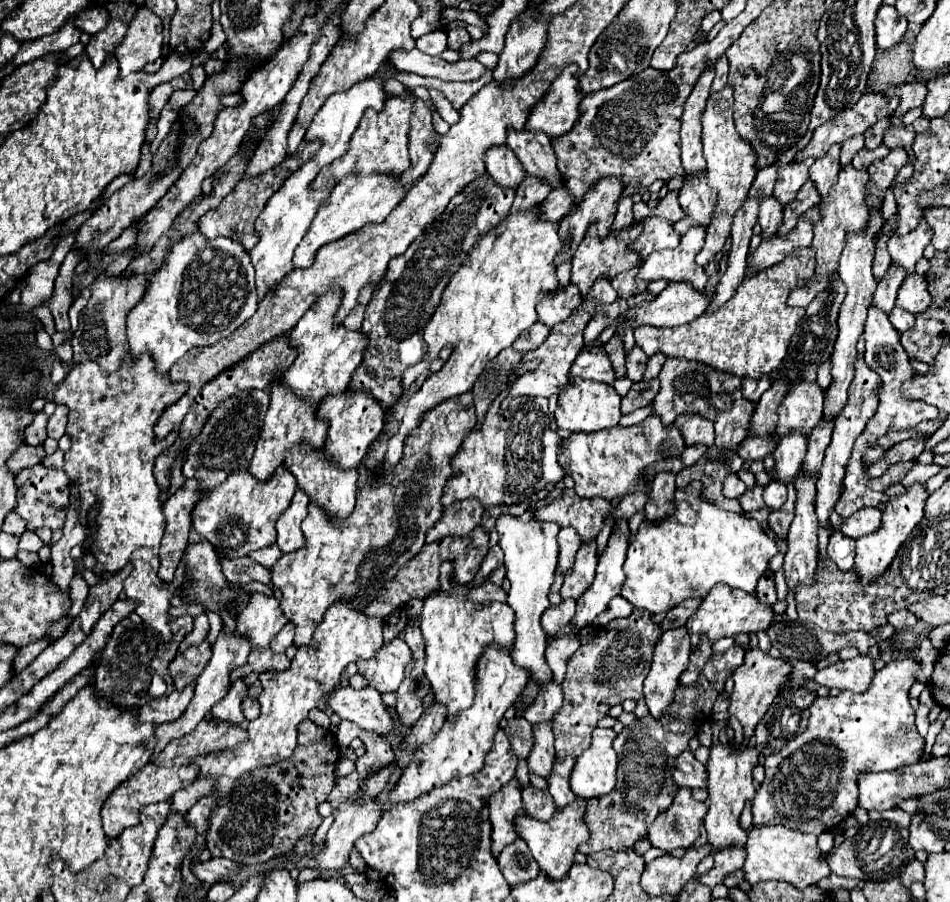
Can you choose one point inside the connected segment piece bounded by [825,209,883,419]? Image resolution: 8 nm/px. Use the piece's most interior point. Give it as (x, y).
(855, 266)

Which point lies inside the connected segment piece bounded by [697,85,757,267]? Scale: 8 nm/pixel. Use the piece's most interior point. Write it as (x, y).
(731, 162)

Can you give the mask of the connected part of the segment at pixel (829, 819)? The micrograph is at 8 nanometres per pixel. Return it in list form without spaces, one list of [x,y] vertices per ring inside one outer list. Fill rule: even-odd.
[[[915,659],[891,661],[879,669],[863,693],[849,689],[839,691],[835,697],[817,697],[811,705],[811,717],[807,729],[791,739],[781,751],[765,757],[765,779],[759,785],[753,799],[753,823],[755,825],[783,825],[803,833],[821,835],[831,827],[837,827],[857,807],[857,775],[863,771],[893,771],[901,765],[921,761],[925,739],[917,733],[915,711],[909,705],[909,689],[915,683],[915,671],[921,669]],[[815,805],[823,805],[823,813],[815,817]]]

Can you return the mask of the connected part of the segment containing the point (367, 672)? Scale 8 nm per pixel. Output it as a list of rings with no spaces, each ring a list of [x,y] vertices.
[[[401,637],[391,643],[383,643],[371,659],[359,659],[359,673],[369,679],[369,685],[381,693],[395,691],[405,675],[405,667],[411,661],[411,649]]]

